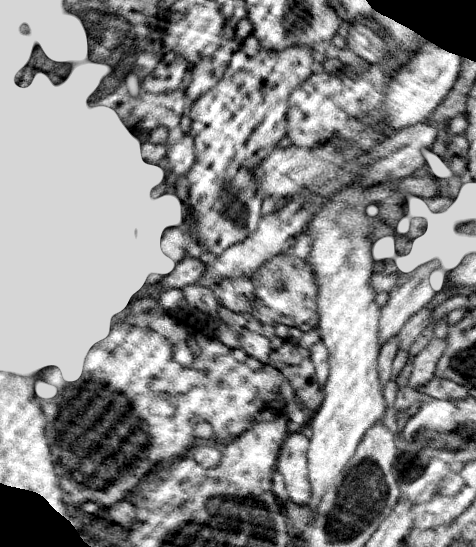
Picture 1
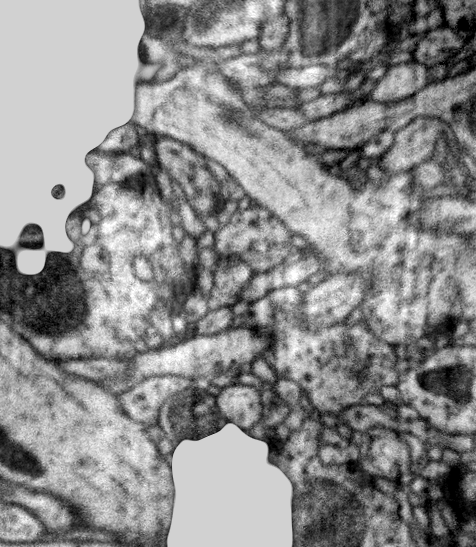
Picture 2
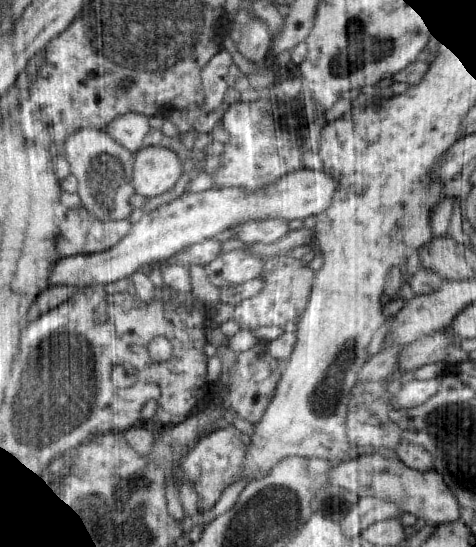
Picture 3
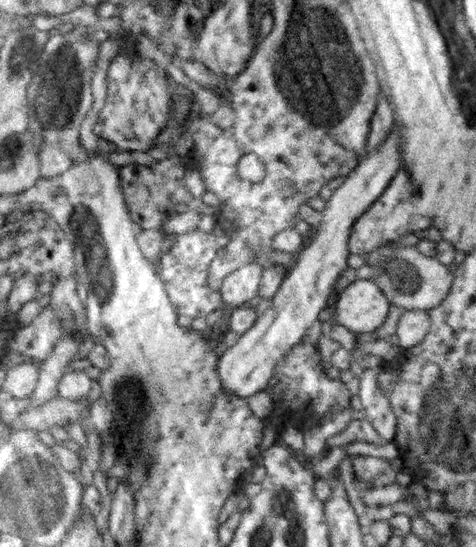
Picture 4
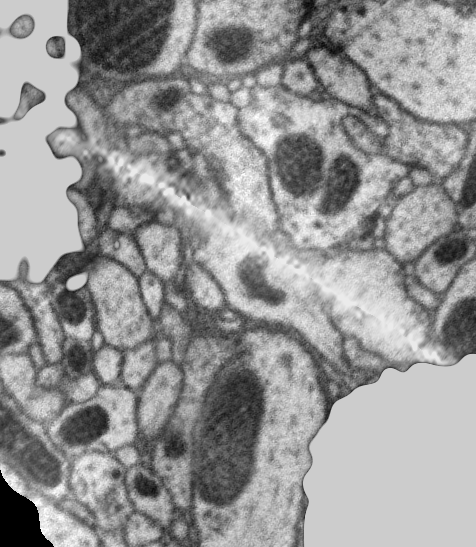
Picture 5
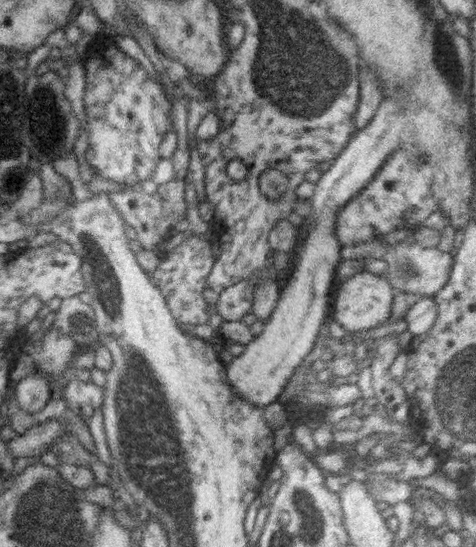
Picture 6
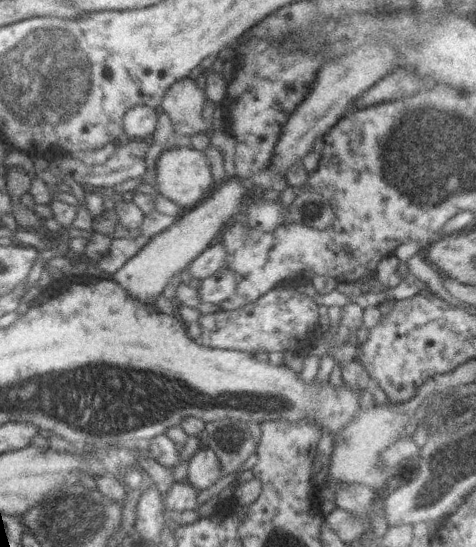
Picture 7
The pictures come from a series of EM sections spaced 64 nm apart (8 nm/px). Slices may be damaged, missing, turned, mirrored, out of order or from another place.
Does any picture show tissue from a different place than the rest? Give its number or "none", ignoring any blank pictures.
5

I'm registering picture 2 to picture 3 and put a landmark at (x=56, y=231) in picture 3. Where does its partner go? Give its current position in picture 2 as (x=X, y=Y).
(x=123, y=422)

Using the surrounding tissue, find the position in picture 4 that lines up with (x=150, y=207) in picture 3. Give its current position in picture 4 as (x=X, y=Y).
(x=342, y=278)

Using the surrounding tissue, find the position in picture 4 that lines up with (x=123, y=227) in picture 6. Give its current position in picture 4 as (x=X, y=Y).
(x=118, y=202)

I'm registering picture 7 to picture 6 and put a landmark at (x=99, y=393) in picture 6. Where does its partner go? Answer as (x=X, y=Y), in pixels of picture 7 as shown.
(x=163, y=434)

